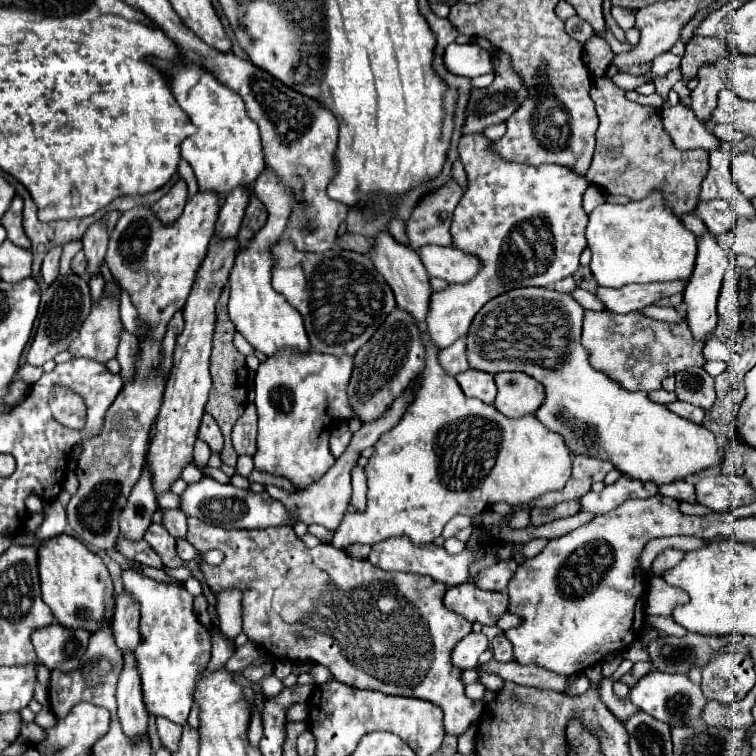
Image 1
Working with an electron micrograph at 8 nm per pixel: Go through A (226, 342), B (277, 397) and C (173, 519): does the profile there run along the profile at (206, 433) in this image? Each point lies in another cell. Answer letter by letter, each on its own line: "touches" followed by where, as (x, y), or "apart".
A: touches (218, 427)
B: apart
C: apart

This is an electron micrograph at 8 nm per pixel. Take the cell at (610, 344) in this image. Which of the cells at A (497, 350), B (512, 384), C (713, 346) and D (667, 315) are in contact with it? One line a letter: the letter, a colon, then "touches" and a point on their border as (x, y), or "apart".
A: touches (599, 369)
B: apart
C: touches (702, 351)
D: touches (660, 319)

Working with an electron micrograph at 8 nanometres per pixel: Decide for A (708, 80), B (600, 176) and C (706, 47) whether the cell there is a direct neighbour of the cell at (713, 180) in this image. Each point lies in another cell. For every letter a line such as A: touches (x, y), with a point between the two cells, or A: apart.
A: apart
B: touches (701, 181)
C: apart

